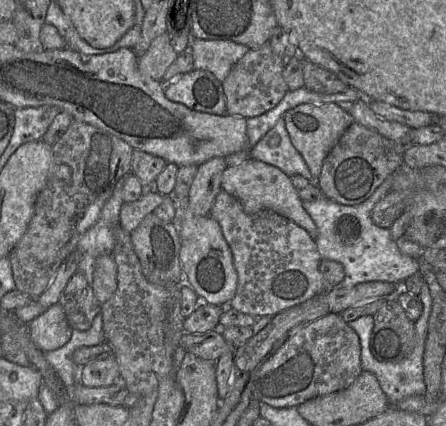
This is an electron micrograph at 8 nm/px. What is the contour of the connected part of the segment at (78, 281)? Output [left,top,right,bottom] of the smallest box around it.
[59,271,101,330]

